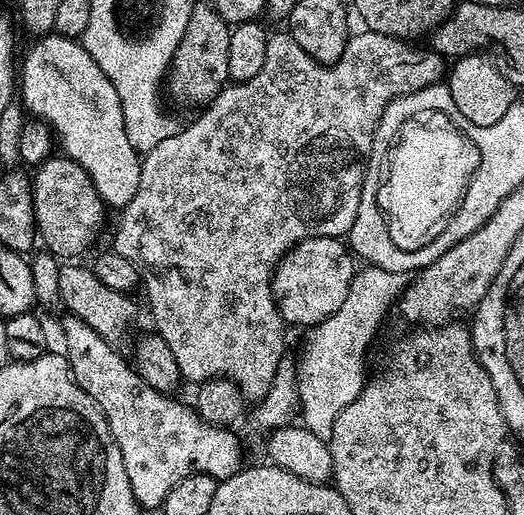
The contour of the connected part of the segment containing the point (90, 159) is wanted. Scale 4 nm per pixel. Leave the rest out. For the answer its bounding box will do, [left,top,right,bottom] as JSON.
[16,32,142,208]

